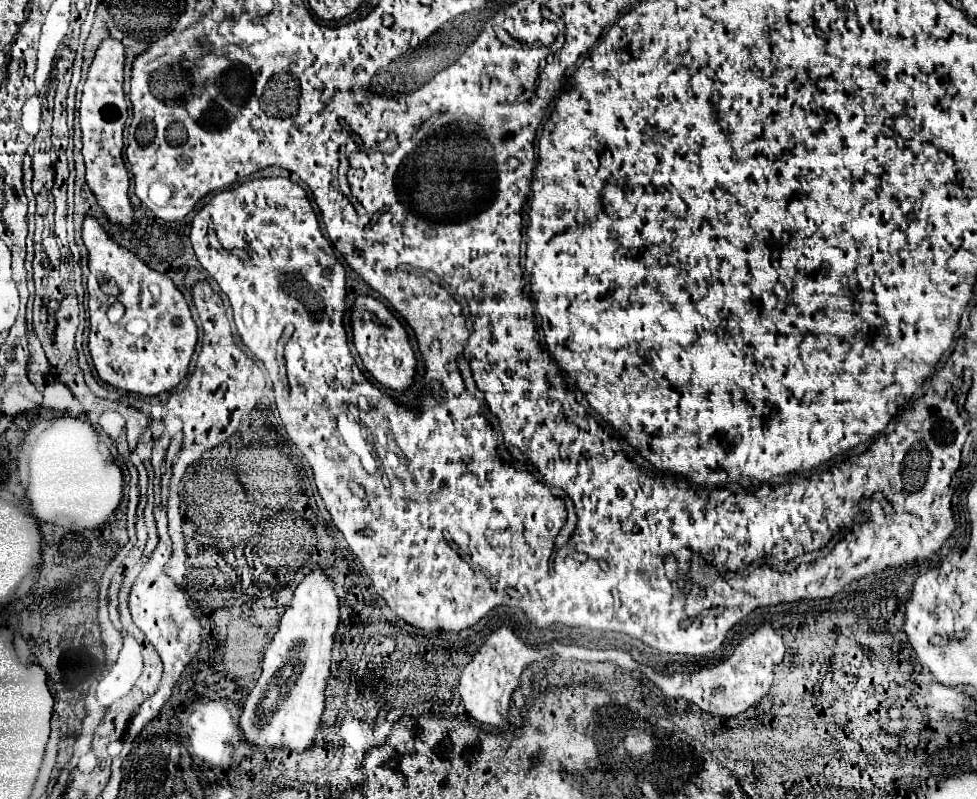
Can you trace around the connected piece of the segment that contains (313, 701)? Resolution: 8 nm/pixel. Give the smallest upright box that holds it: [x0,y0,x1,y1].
[241,567,339,751]

